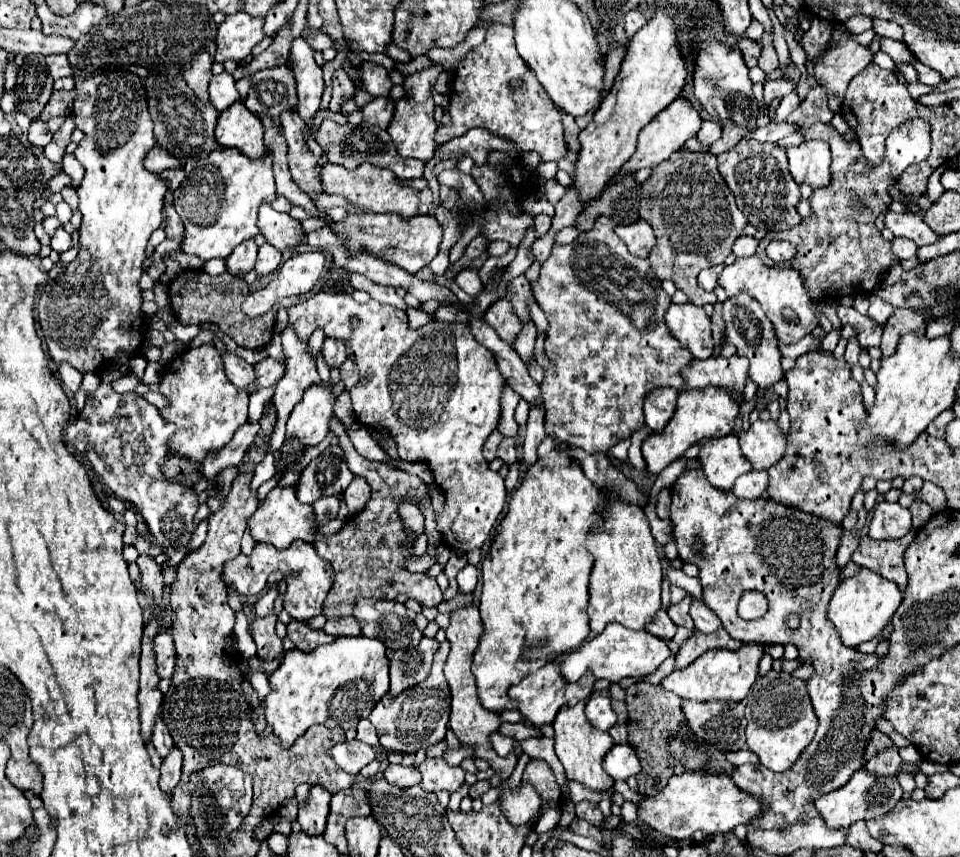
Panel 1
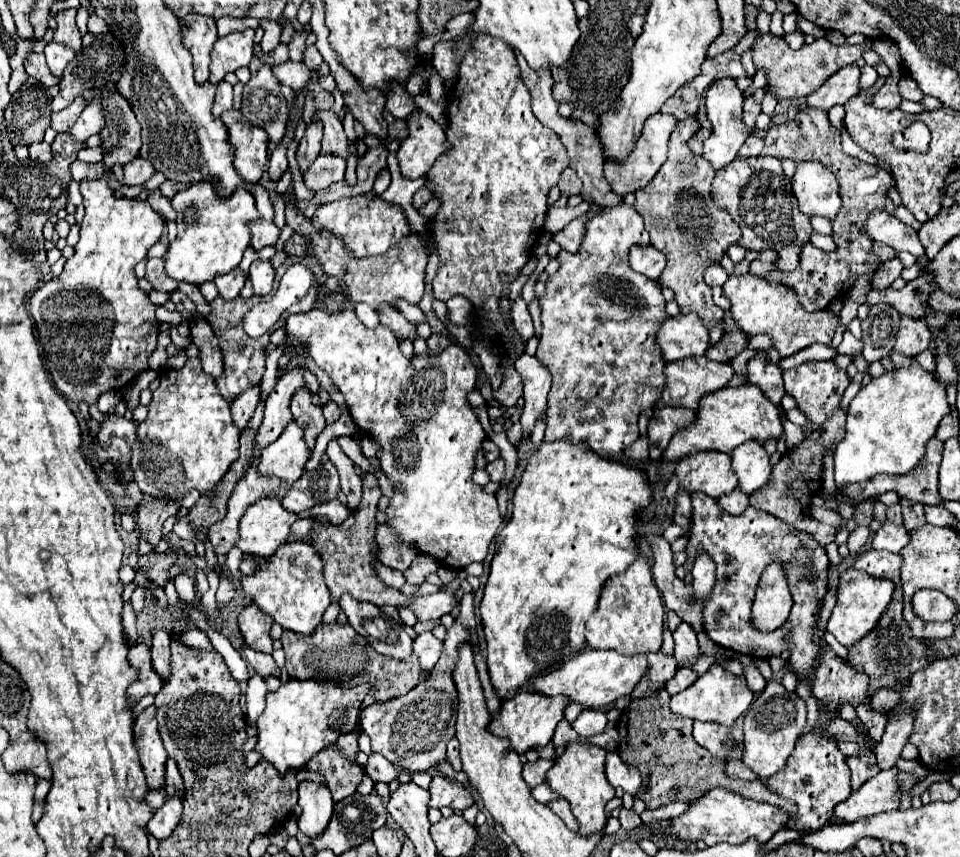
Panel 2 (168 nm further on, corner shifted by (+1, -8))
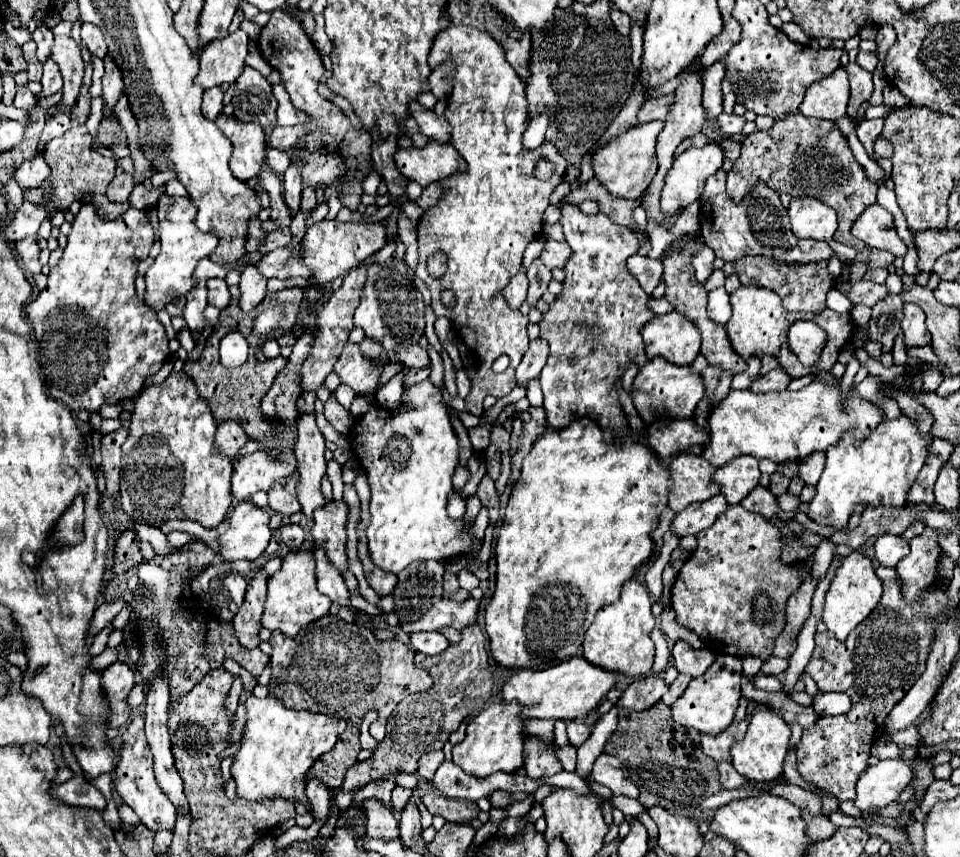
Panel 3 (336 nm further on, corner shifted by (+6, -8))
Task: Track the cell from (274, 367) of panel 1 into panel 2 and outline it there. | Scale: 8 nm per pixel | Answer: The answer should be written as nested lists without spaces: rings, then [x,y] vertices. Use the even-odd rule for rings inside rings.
[[[253,384],[249,386],[241,396],[237,396],[237,400],[233,400],[231,404],[231,414],[233,414],[233,422],[243,430],[247,420],[251,418],[253,410],[257,408],[259,404],[259,398],[261,398],[261,386],[259,384]]]

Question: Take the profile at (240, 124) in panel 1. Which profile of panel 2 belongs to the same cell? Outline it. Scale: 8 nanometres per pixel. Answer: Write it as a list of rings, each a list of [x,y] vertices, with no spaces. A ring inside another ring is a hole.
[[[227,110],[221,120],[229,132],[229,144],[235,150],[235,170],[247,184],[257,184],[267,168],[267,136],[265,130],[245,124],[239,110]]]

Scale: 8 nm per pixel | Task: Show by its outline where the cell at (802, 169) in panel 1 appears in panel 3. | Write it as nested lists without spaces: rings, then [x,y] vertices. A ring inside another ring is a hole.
[[[792,198],[788,214],[790,228],[798,238],[830,242],[838,228],[836,212],[814,198]]]

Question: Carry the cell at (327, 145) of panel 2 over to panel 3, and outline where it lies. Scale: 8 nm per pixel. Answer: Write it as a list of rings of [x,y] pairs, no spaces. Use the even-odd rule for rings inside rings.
[[[274,84],[272,86],[272,94],[276,96],[278,100],[278,110],[276,110],[276,116],[278,116],[278,124],[280,126],[296,126],[298,122],[302,124],[312,124],[312,118],[306,116],[304,112],[300,110],[294,110],[290,98],[288,98],[288,92],[284,90],[282,84]]]

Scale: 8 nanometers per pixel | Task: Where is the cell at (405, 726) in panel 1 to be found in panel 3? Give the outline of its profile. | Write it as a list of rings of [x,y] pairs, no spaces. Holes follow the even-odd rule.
[[[474,624],[464,628],[462,640],[456,646],[448,646],[438,656],[426,656],[416,652],[416,664],[434,678],[434,686],[422,694],[410,694],[404,698],[386,724],[386,738],[378,742],[374,750],[374,758],[366,762],[358,762],[356,766],[348,768],[344,782],[340,786],[342,792],[354,792],[364,788],[366,784],[386,778],[390,774],[416,774],[418,758],[426,752],[440,750],[448,742],[450,734],[462,724],[468,716],[478,714],[490,698],[492,692],[492,672],[488,668],[488,652],[486,652],[486,638],[482,630]]]

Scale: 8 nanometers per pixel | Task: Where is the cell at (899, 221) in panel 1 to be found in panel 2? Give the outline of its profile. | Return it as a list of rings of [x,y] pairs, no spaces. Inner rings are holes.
[[[885,210],[873,212],[865,224],[865,230],[873,240],[891,246],[895,252],[905,250],[905,252],[911,252],[915,258],[925,256],[925,248],[917,236],[917,232]]]

